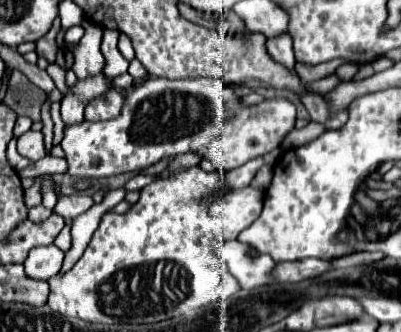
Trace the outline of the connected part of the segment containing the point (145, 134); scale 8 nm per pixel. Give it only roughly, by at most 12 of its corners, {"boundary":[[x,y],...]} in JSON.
{"boundary":[[223,79],[135,83],[117,119],[65,127],[71,177],[197,153],[231,171],[295,127]]}

